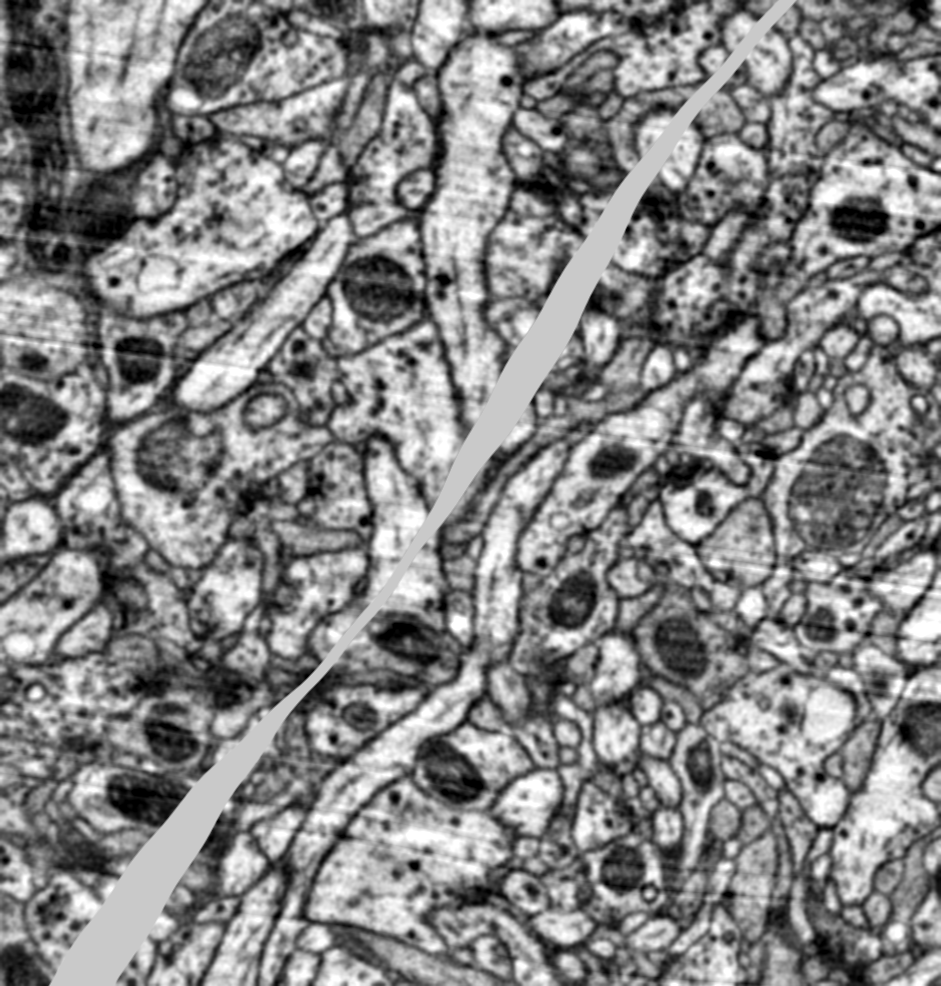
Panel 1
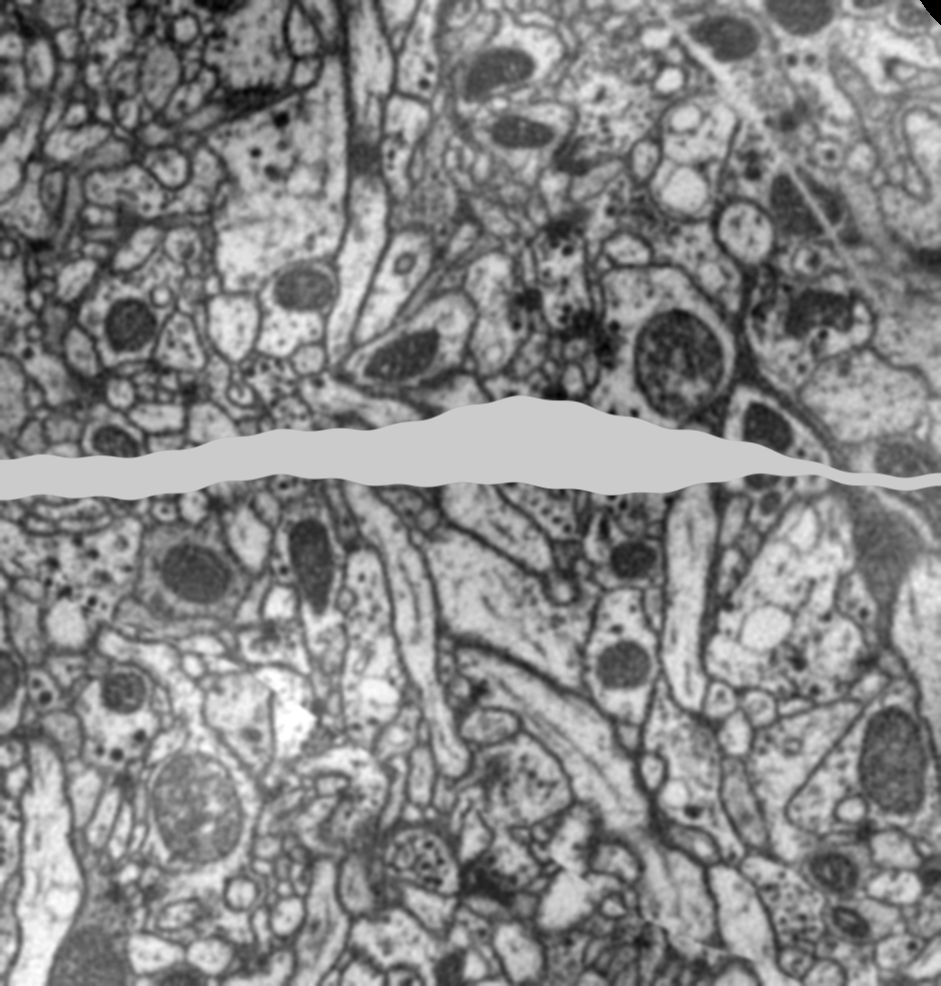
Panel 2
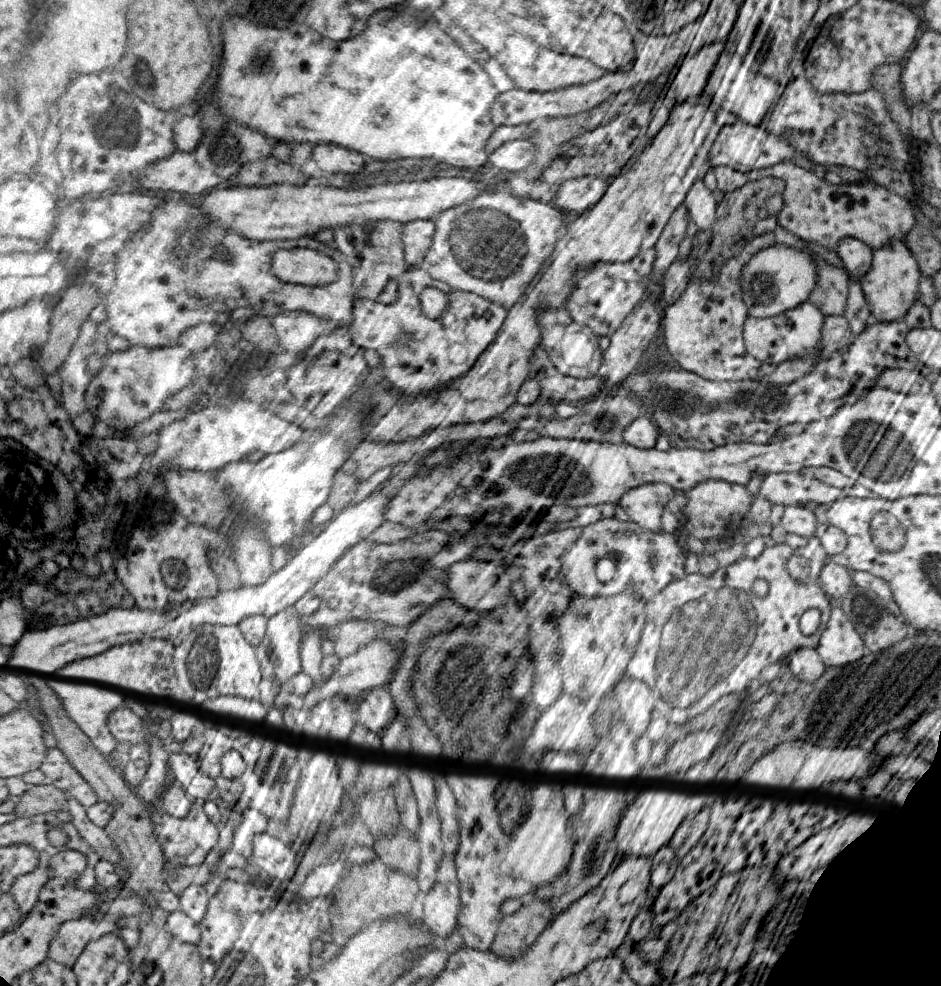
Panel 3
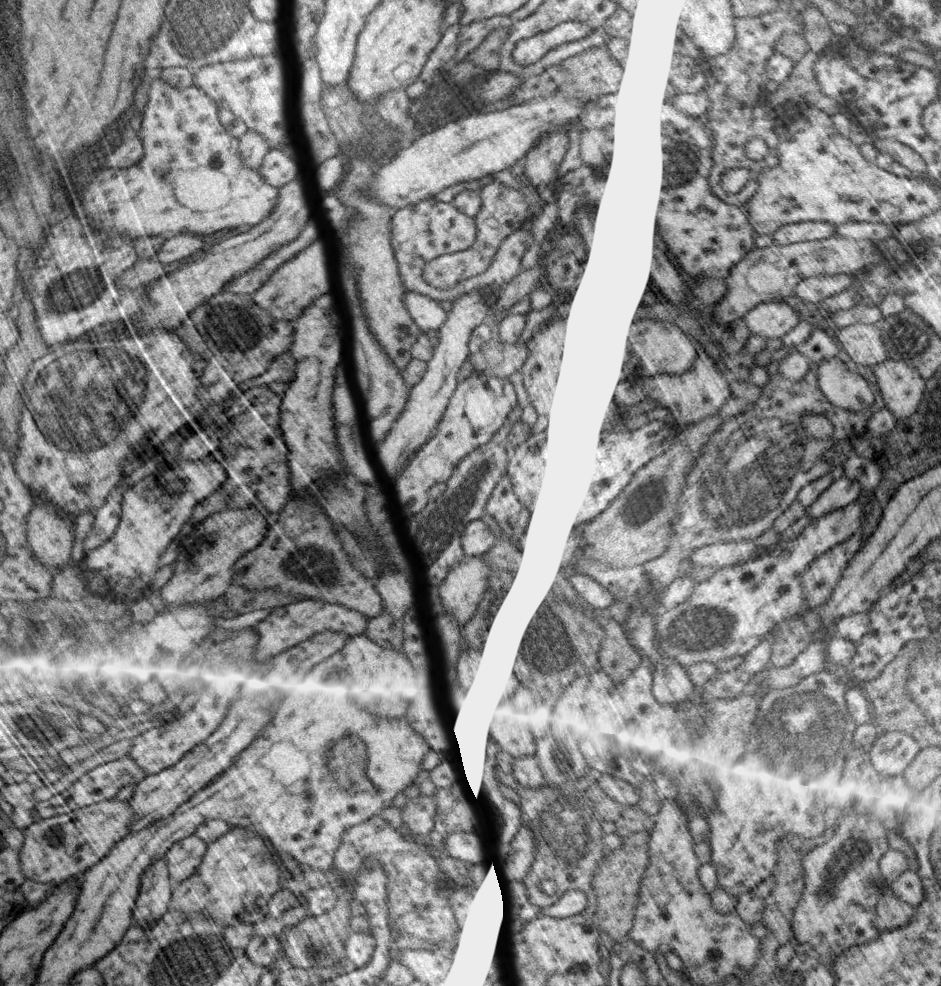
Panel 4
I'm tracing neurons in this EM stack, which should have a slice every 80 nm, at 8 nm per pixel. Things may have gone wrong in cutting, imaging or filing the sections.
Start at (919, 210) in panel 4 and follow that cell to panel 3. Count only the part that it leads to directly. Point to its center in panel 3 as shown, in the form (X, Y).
(892, 445)

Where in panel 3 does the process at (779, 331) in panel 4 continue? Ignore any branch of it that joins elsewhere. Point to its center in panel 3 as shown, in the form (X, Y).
(798, 521)

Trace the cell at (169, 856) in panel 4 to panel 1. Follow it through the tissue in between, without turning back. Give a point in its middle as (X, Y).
(301, 966)

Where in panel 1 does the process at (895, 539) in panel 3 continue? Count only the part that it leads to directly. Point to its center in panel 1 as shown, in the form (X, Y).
(763, 388)

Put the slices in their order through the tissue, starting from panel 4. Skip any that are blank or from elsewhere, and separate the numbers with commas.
4, 2, 1, 3

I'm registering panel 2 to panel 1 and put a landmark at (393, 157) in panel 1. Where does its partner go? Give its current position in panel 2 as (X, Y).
(692, 777)

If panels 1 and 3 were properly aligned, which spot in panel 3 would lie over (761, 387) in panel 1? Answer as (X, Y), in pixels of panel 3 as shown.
(713, 506)

